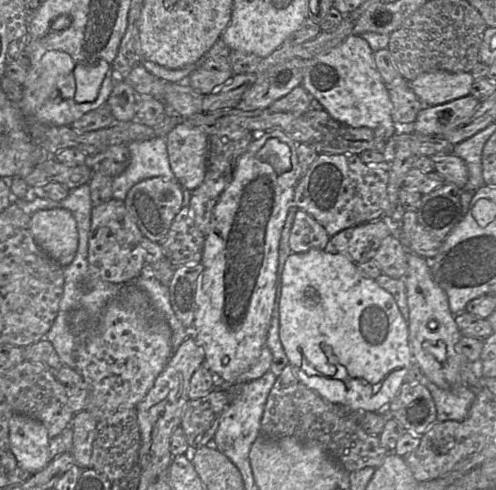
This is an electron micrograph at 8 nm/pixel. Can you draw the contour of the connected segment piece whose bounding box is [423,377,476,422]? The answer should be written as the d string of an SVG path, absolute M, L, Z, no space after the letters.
M423 377L423 383L429 389L437 410L437 422L447 420L464 421L475 400L476 393L462 383L454 385L448 390L436 386Z

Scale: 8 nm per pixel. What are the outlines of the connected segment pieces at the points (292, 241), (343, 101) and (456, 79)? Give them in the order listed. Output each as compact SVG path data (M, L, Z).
M297 209L289 236L289 247L293 253L305 253L314 248L325 250L329 240L330 236L319 222Z
M351 35L338 46L308 60L304 69L302 86L322 104L334 120L342 124L353 128L367 127L374 130L384 121L393 121L391 115L393 104L387 85L377 70L374 52L361 36Z
M427 72L410 82L418 99L426 106L444 104L470 95L475 79L471 72Z

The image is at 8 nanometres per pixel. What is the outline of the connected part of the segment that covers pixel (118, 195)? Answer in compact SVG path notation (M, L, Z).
M165 138L133 141L127 147L130 154L129 165L120 175L112 178L114 199L124 201L128 191L136 183L148 178L161 177L179 184L183 193L182 205L189 205L191 191L179 183L170 168Z

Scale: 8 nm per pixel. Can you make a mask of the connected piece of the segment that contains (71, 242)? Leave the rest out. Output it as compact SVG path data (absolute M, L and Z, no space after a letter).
M38 210L30 219L30 231L38 246L61 266L70 264L78 248L77 223L69 210Z

